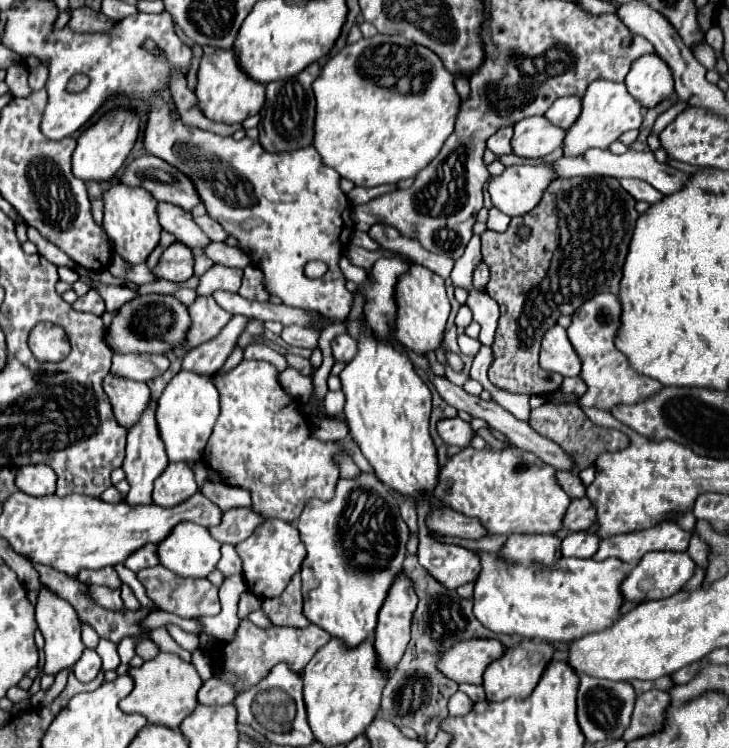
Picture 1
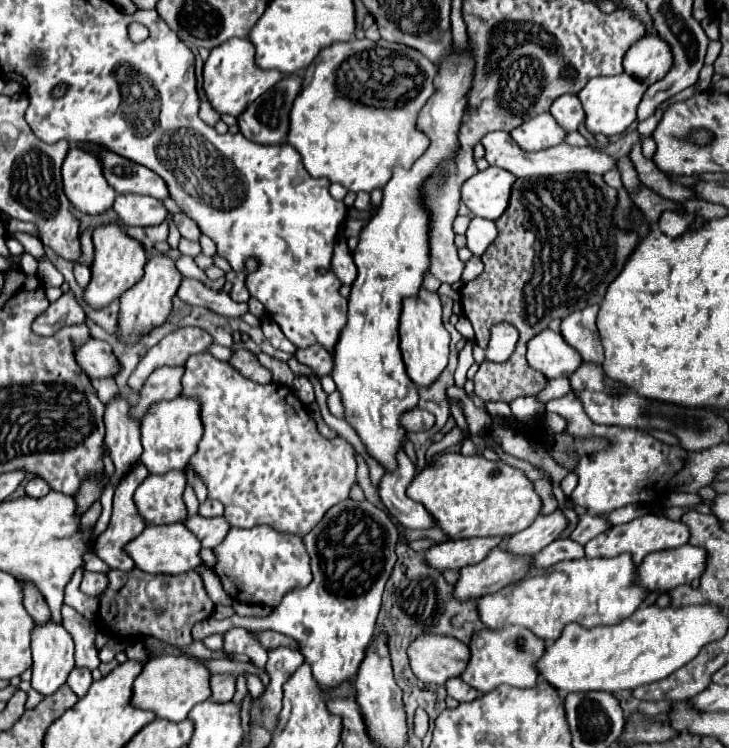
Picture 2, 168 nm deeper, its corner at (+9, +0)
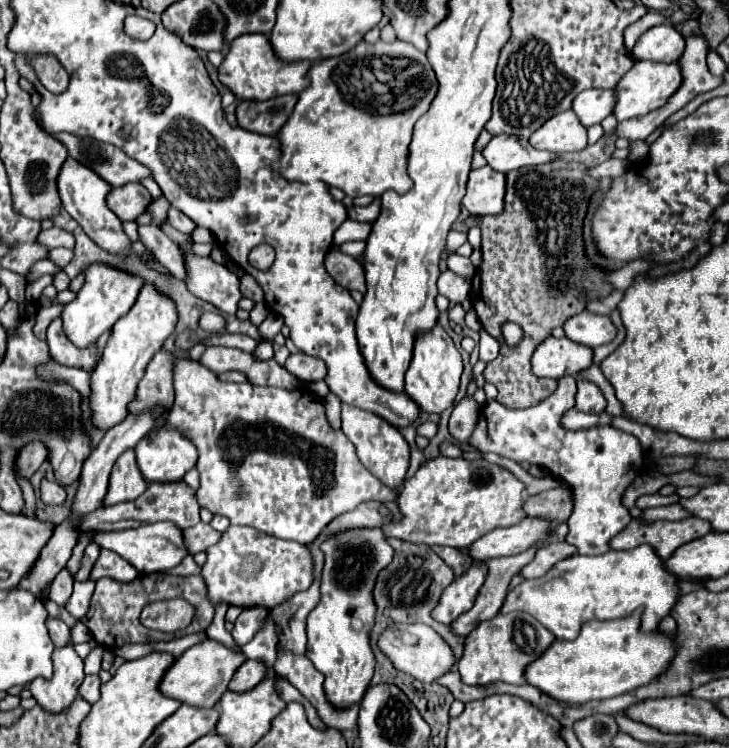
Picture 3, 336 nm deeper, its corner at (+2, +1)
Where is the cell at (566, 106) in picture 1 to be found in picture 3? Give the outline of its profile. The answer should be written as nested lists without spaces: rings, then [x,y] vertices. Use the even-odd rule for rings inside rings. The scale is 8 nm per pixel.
[[[583,90],[577,98],[573,98],[571,110],[585,128],[599,124],[613,110],[613,90]]]

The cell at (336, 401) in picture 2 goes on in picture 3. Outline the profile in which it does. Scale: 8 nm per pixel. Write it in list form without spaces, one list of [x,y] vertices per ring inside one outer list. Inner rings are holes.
[[[341,404],[341,420],[343,420],[341,430],[355,444],[357,456],[363,462],[363,466],[375,478],[379,478],[385,486],[399,492],[405,482],[405,474],[409,470],[409,458],[411,458],[411,450],[409,450],[409,444],[403,438],[403,434],[395,426],[385,422],[383,418],[377,418],[371,412],[365,412],[365,410],[361,410],[357,406],[349,406],[349,404]]]

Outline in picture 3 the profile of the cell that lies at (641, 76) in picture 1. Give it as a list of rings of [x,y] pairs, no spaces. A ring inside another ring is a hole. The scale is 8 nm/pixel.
[[[653,26],[649,28],[635,44],[633,56],[637,60],[651,60],[651,62],[677,62],[685,50],[683,36],[673,26]]]

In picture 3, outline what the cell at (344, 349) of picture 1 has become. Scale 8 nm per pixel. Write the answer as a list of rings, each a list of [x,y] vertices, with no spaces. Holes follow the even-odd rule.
[[[303,352],[291,354],[285,362],[285,368],[293,376],[297,376],[305,382],[317,382],[317,380],[325,378],[325,362],[321,362],[321,358],[319,360],[311,358],[309,354],[303,354]]]

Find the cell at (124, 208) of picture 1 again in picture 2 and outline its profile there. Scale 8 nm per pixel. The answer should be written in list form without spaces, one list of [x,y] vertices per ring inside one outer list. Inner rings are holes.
[[[104,225],[104,227],[94,229],[92,241],[94,241],[94,259],[90,265],[92,277],[84,289],[82,299],[84,303],[90,305],[90,309],[104,309],[114,299],[120,299],[124,291],[128,291],[142,279],[146,257],[144,257],[142,245],[136,239],[128,237],[122,225]]]

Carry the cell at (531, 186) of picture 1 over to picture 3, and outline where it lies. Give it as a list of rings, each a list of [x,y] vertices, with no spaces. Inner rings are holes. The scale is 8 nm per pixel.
[[[491,166],[471,170],[463,206],[473,216],[499,214],[505,204],[503,196],[505,196],[505,174],[491,170]]]

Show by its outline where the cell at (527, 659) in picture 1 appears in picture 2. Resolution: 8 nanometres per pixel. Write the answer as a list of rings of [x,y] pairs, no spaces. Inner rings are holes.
[[[506,625],[502,629],[482,629],[476,631],[470,639],[470,661],[460,675],[464,683],[488,693],[498,685],[506,683],[512,687],[534,687],[538,675],[534,675],[534,659],[544,651],[544,639],[536,637],[530,629],[520,625]]]

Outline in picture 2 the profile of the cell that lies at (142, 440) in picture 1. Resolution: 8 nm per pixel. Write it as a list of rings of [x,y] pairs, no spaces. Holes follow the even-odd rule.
[[[138,463],[138,471],[126,479],[126,483],[120,483],[114,493],[114,511],[108,529],[98,537],[94,551],[96,555],[110,567],[110,569],[120,569],[120,571],[130,571],[134,569],[134,561],[122,551],[122,547],[138,535],[146,525],[138,519],[138,511],[134,511],[132,495],[136,487],[148,477],[146,469],[142,463]]]

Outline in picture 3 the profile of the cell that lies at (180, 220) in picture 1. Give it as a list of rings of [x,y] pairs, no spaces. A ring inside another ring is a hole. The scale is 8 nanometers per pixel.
[[[129,184],[121,188],[113,188],[107,196],[107,206],[119,216],[121,222],[131,222],[141,216],[149,202],[153,202],[151,194],[141,184]]]

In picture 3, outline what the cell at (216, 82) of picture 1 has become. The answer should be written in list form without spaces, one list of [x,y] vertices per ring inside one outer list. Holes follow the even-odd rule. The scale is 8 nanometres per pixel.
[[[243,34],[231,42],[229,52],[223,58],[221,66],[217,68],[217,72],[221,84],[227,86],[239,102],[243,102],[243,100],[269,100],[281,94],[299,94],[309,84],[307,78],[309,68],[311,62],[305,60],[291,64],[277,60],[265,34]]]

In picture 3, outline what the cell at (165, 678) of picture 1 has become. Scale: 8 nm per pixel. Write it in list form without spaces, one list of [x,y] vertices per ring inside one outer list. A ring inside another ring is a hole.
[[[205,640],[201,644],[191,646],[179,658],[175,658],[175,662],[165,670],[159,688],[167,698],[179,700],[181,704],[189,704],[197,708],[213,708],[219,702],[221,694],[227,690],[233,672],[243,662],[245,662],[245,654],[237,654],[215,640]]]

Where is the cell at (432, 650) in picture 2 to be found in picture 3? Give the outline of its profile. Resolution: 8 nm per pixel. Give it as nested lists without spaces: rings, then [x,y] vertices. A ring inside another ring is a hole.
[[[395,624],[387,628],[379,638],[379,648],[387,658],[391,658],[395,668],[421,682],[435,682],[435,678],[449,672],[457,664],[451,646],[431,626],[425,624]]]

